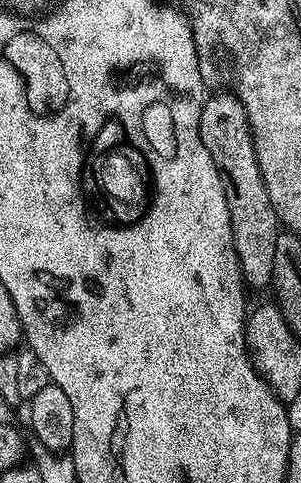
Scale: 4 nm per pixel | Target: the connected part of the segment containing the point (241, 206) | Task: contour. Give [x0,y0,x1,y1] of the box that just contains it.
[199,89,279,288]

